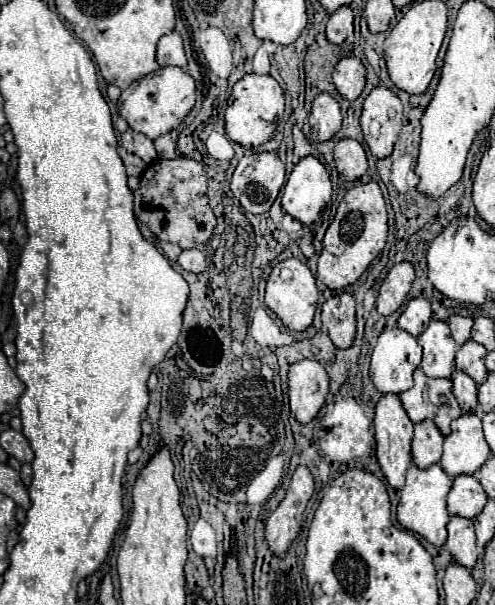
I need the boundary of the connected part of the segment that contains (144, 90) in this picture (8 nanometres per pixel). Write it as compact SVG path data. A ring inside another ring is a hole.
M161 67L151 75L145 75L143 79L127 87L117 101L119 115L129 123L129 127L137 133L147 135L149 139L157 139L159 135L173 131L193 109L193 105L195 105L195 81L189 73L185 73L179 67Z

